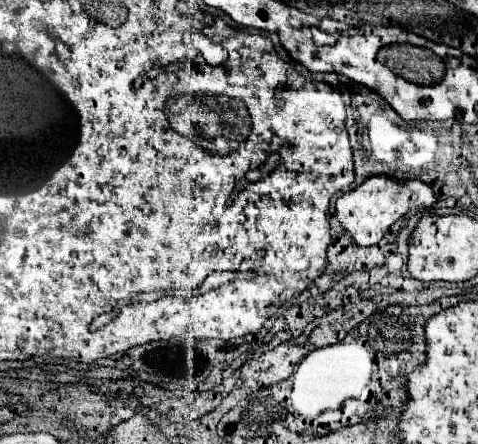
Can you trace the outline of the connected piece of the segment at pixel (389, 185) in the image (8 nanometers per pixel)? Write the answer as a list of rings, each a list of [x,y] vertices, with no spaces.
[[[371,176],[361,186],[349,190],[337,198],[337,218],[341,226],[351,234],[355,244],[373,246],[383,234],[411,208],[431,208],[435,204],[433,190],[421,180],[395,180],[387,176]]]

